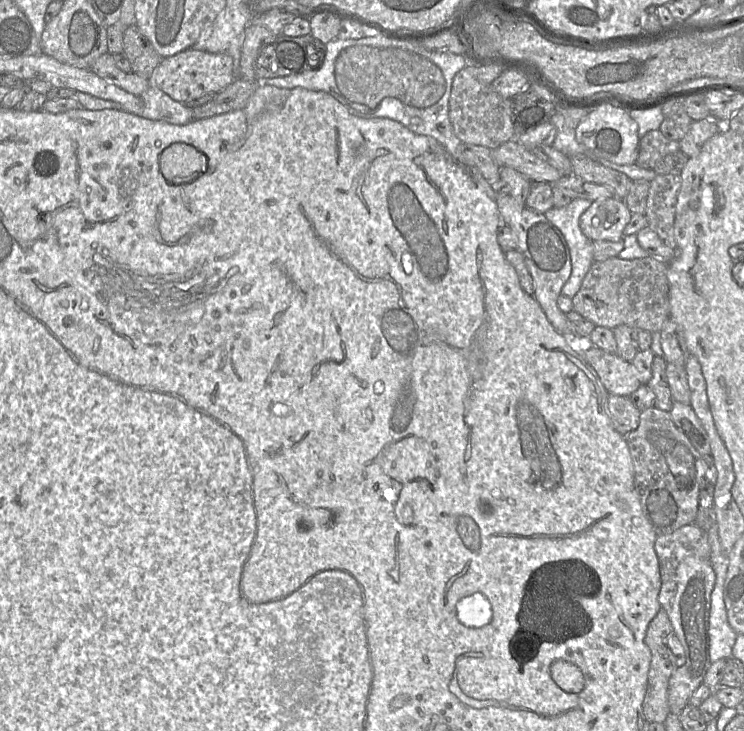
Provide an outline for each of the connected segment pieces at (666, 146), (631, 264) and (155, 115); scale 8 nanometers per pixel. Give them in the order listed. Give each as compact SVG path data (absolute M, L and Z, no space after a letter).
M652 130L641 138L635 163L641 168L658 171L662 160L679 150L679 141L669 140L659 130Z
M616 257L594 261L579 291L572 298L573 310L595 326L614 329L627 325L650 333L661 332L670 318L668 263L652 257L625 260Z
M150 81L147 91L139 97L143 104L140 116L176 125L187 124L194 119L192 108L172 99Z

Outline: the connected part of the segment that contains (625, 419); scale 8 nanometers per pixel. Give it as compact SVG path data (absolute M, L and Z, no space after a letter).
M610 394L607 411L614 429L622 436L637 429L641 412L629 397Z

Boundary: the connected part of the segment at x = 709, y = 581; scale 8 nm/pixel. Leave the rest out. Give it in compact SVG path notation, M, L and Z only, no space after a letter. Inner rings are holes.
M696 524L658 536L655 550L659 561L661 588L659 601L667 612L673 632L685 651L685 663L676 667L669 679L670 713L680 715L692 693L702 684L711 665L709 655L709 615L716 575L711 564L711 547L707 531Z

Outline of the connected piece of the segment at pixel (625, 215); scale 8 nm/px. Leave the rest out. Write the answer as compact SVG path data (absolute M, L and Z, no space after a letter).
M617 197L594 200L580 217L580 228L592 241L617 242L623 238L623 230L632 213L624 200Z

